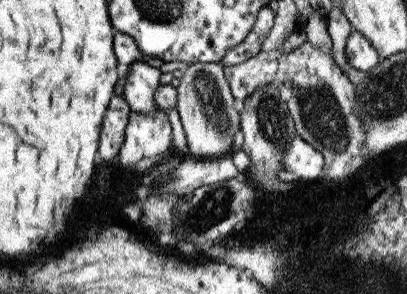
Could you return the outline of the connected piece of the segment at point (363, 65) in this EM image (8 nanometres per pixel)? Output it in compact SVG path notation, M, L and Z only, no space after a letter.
M354 30L347 38L345 57L351 67L366 73L371 73L380 61L377 50L371 42L362 33Z

